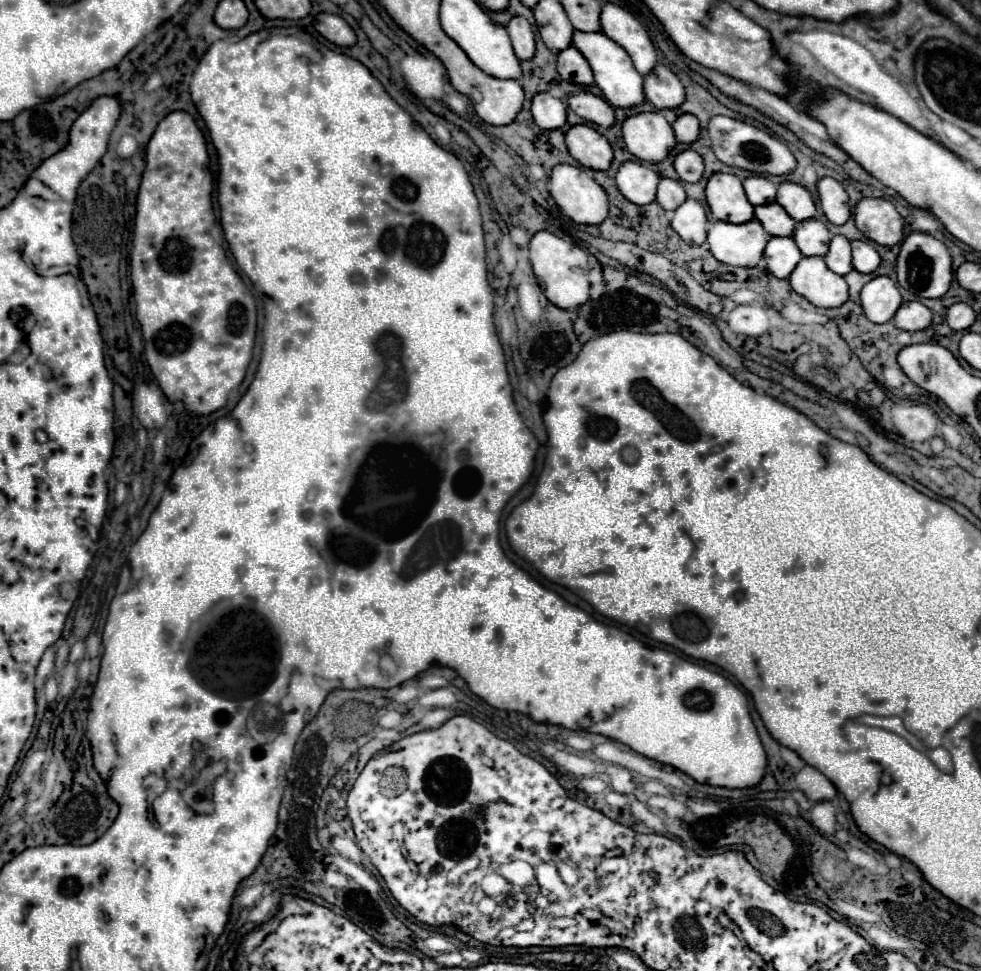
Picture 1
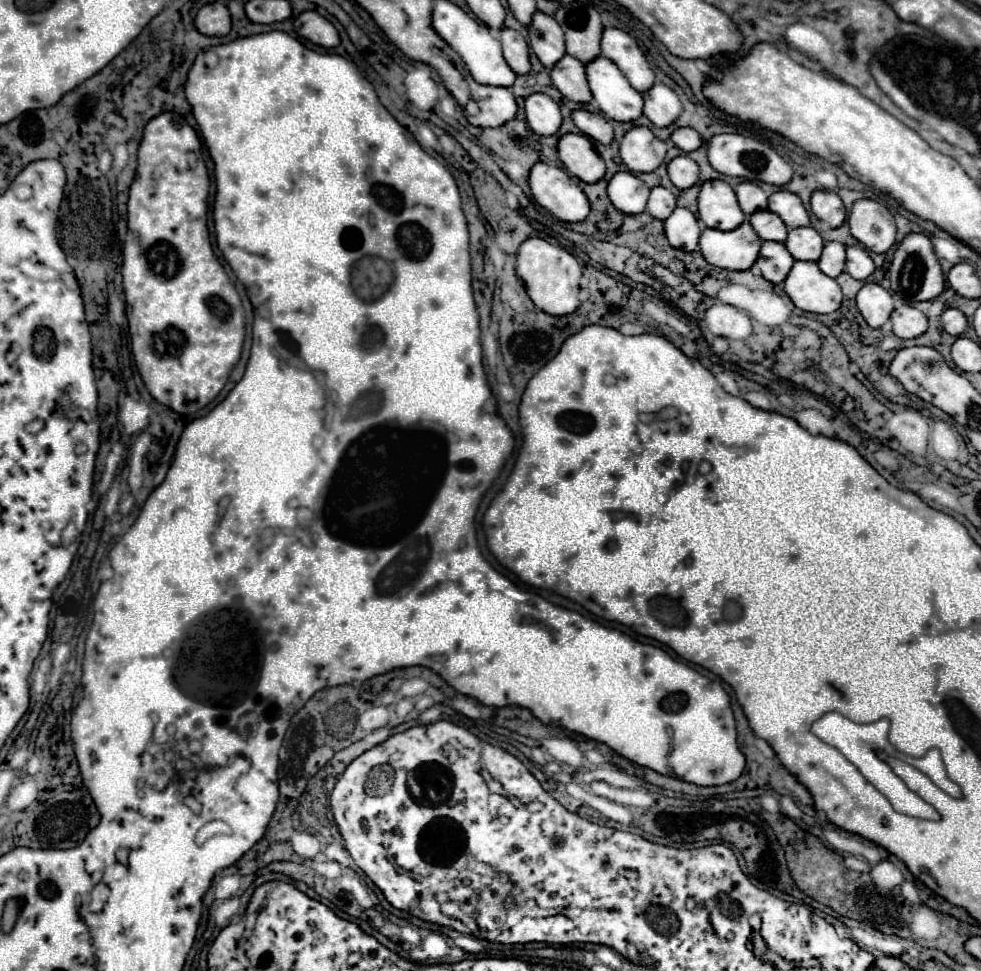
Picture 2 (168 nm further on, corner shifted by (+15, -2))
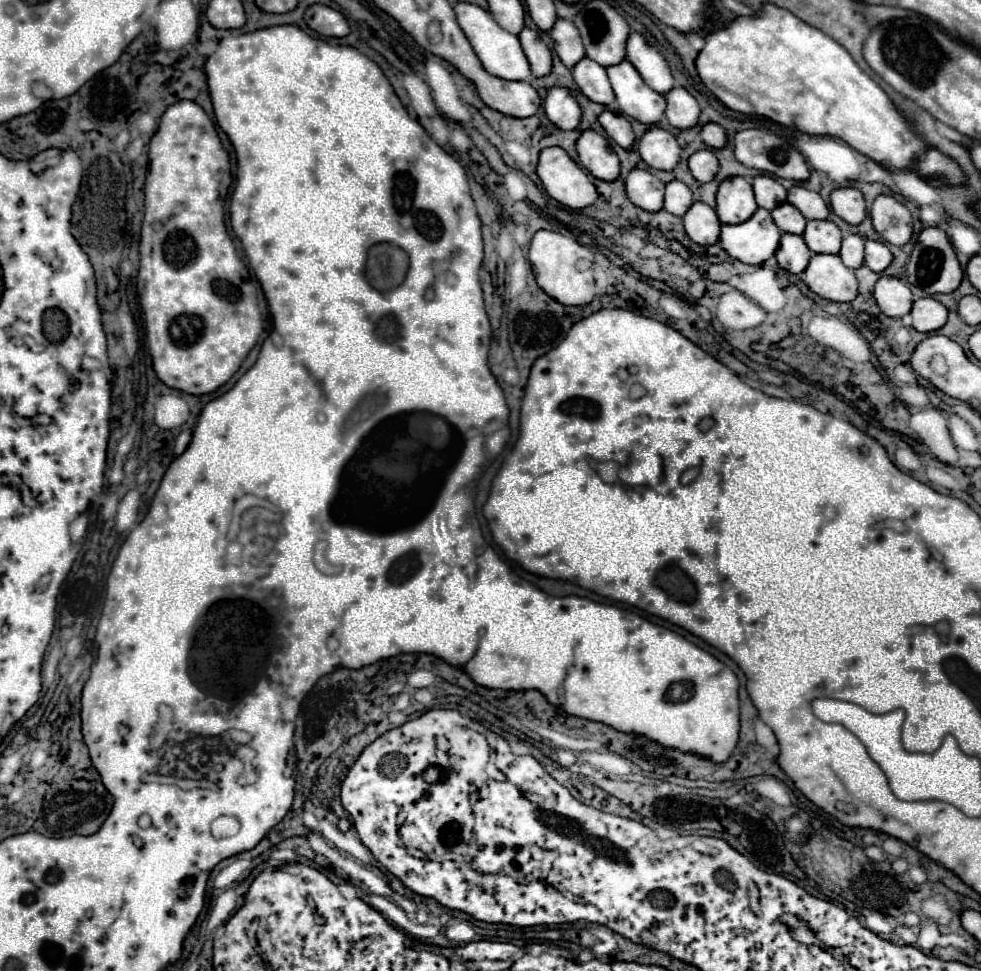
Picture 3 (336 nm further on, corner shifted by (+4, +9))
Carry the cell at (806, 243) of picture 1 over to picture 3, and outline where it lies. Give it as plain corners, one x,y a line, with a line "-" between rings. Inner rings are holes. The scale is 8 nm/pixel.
810,220
802,238
814,254
838,254
842,246
840,228
830,220

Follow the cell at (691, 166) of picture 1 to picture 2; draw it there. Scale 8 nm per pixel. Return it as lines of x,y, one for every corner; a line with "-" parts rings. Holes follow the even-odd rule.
685,153
675,157
669,165
667,165
667,173
669,173
669,179
675,187
679,189
687,189
687,187
693,187
699,179
699,167
697,163
687,157

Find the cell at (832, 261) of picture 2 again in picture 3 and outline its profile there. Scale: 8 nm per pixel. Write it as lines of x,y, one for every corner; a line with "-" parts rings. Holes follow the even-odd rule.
846,236
842,242
840,258
848,268
860,268
864,264
864,238
862,236

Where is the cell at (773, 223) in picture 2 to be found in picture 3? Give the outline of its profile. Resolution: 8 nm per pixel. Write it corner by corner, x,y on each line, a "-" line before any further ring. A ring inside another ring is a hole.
784,202
780,204
776,210
772,210
772,218
776,222
776,226
782,232
790,232
790,234
802,234
806,228
806,218
800,214
800,210
796,210
792,204

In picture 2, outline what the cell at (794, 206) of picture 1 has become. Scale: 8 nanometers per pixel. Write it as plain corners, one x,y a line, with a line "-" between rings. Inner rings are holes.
775,191
769,197
769,211
777,213
787,229
809,225
809,213
805,211
801,199
789,191

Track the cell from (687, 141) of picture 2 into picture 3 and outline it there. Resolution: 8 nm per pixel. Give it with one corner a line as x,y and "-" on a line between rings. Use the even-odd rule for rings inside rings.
706,124
706,126
702,126
702,140
708,144
708,146
712,146
712,148
724,148
726,146
726,130
722,128
722,126
718,126
718,124

